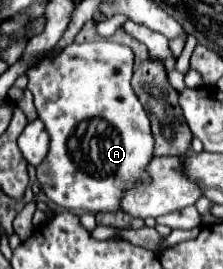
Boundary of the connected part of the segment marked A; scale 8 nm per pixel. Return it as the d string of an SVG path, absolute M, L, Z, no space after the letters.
M98 40L70 44L58 56L44 56L26 70L28 90L34 96L38 118L46 124L50 134L50 150L42 164L36 166L36 176L44 194L54 204L68 210L88 210L94 214L118 212L124 190L132 188L138 178L148 182L144 168L148 160L152 160L154 144L148 114L130 86L133 67L134 52L128 46L112 40Z

